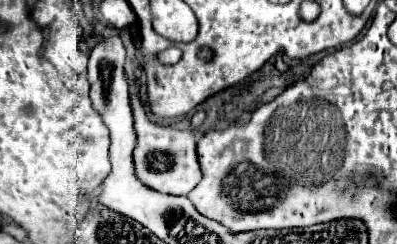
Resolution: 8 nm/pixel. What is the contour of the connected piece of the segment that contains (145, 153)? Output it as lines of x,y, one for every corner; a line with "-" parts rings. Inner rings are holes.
136,79
130,81
130,97
132,97
132,115
136,129
136,147
134,147
134,169
138,181
146,183
146,187
166,193
166,195
188,195
202,179
200,163
196,157
196,135
192,131
180,131
174,127
154,125
146,117
146,105
140,101
138,91
134,89

